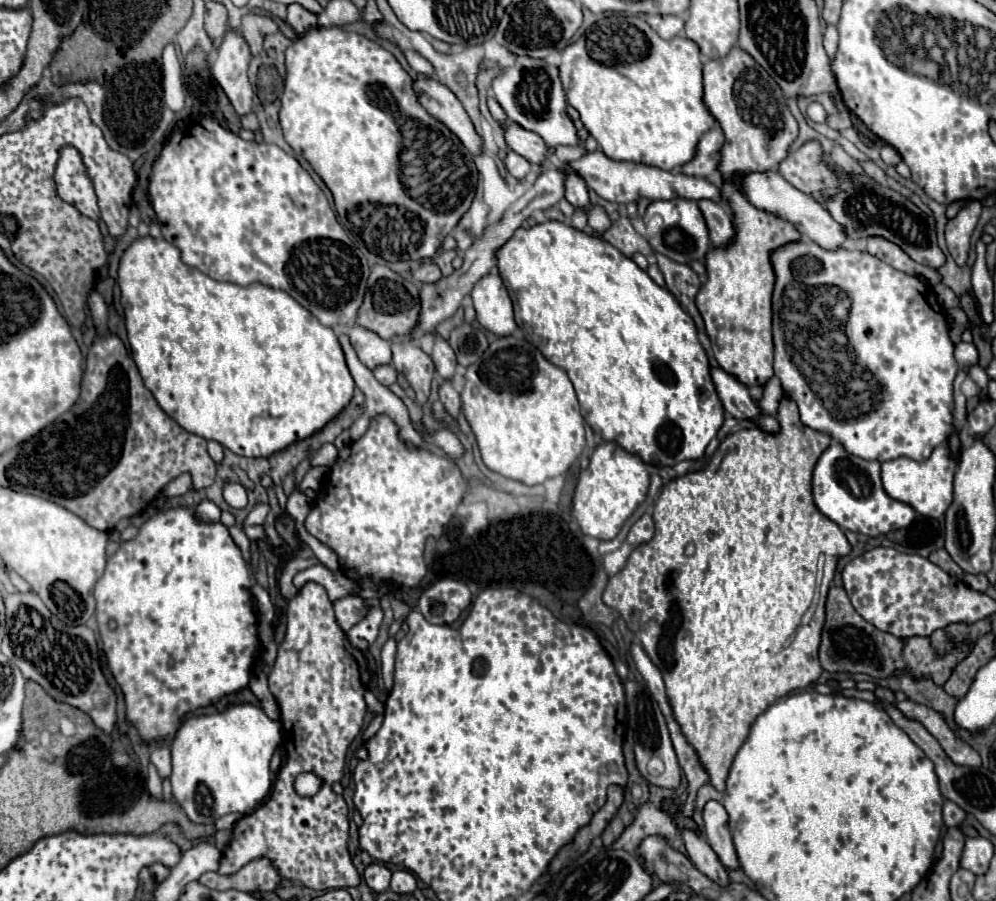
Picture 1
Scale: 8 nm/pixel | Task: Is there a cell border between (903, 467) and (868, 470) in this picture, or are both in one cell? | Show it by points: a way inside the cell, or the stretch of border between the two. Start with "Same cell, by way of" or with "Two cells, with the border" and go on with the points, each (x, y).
Two cells, with the border (881, 463), (880, 474), (885, 493), (889, 497), (901, 501), (901, 503), (910, 505), (917, 515)

